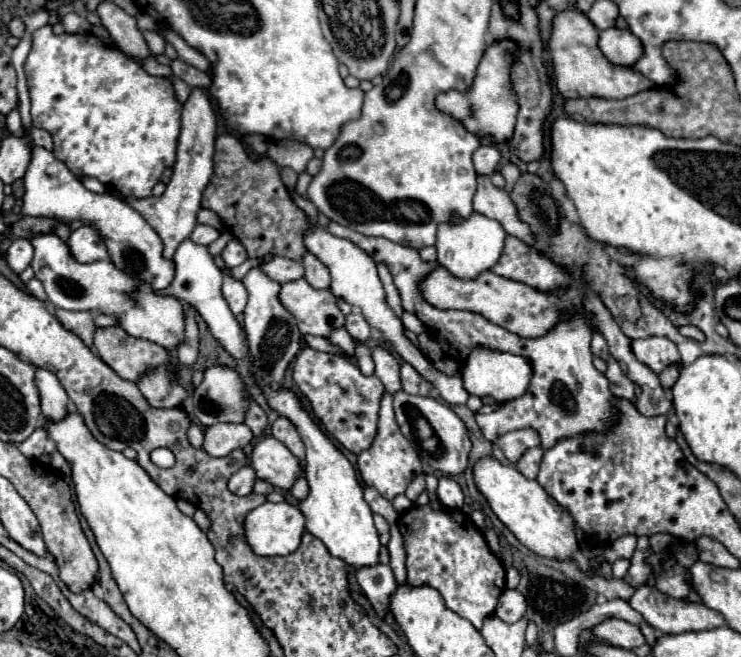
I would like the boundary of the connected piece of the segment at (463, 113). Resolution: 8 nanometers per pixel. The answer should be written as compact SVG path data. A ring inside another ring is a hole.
M497 41L485 49L485 55L479 63L475 81L467 91L447 91L437 95L437 109L459 119L469 131L477 135L493 135L495 141L505 141L513 135L515 117L517 117L517 99L509 81L509 67L513 61L515 45L511 41Z

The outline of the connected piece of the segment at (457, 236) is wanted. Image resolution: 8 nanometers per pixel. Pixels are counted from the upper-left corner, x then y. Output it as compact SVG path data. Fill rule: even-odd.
M473 213L467 221L455 221L451 227L441 223L437 229L437 243L435 243L437 261L441 267L453 273L453 277L461 277L461 279L479 277L483 271L489 271L499 261L505 245L505 237L507 233L497 221L487 219L485 215L479 213Z

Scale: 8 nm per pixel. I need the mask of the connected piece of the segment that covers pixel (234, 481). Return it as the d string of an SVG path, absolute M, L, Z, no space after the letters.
M245 465L237 473L231 475L231 479L229 479L229 491L235 493L235 495L249 495L251 489L253 489L253 481L255 479L257 479L255 471L249 465Z

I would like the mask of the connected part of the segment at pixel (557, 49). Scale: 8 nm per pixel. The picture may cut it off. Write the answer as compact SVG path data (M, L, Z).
M565 9L553 17L553 29L547 53L549 53L549 65L553 67L553 83L565 99L569 97L621 99L651 89L655 85L633 67L621 67L609 63L599 51L597 39L599 39L599 29L587 19L585 13L577 9Z

